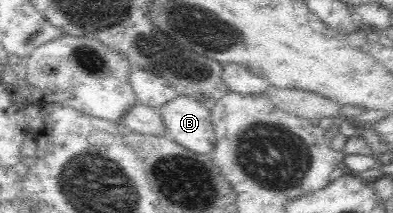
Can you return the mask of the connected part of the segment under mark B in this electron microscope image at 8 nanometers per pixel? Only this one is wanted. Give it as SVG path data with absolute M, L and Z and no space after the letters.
M177 97L160 108L166 136L189 152L210 155L216 146L211 111L194 99Z

